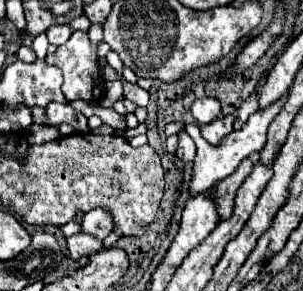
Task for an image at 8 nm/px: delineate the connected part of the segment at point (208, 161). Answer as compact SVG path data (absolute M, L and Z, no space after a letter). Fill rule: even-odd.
M285 92L275 104L269 104L267 108L257 110L257 112L245 122L245 126L243 126L241 130L231 132L231 134L225 138L225 142L223 142L221 146L217 146L217 148L211 146L211 144L207 144L207 142L203 140L203 136L201 136L197 124L187 124L185 132L193 138L193 142L195 142L195 146L197 146L197 156L195 156L195 160L193 160L193 182L191 182L191 186L189 186L191 196L211 190L211 186L215 186L219 180L231 176L231 174L237 170L237 166L241 164L243 158L251 156L253 152L259 152L259 148L263 148L263 144L267 142L267 128L269 128L271 120L277 116L277 112L279 112L279 108L283 106L283 100L285 100L285 98L287 98L287 92Z

